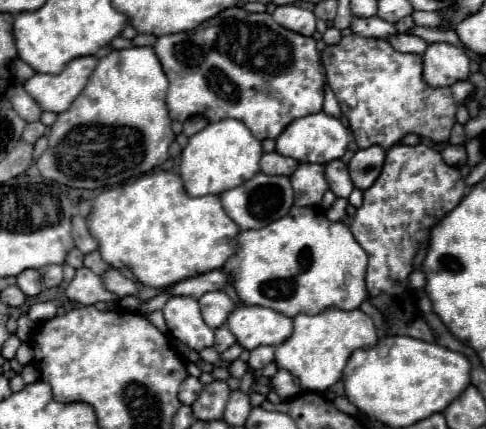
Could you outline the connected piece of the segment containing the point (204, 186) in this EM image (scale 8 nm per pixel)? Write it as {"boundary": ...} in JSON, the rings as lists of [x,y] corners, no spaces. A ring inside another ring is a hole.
{"boundary":[[[227,118],[211,122],[201,132],[193,134],[181,152],[179,176],[183,180],[185,192],[189,196],[207,196],[233,190],[259,172],[261,154],[261,142],[253,138],[253,134],[239,120]]]}

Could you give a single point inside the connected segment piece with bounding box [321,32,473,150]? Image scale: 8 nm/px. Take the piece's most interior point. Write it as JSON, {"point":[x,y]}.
{"point":[380,91]}

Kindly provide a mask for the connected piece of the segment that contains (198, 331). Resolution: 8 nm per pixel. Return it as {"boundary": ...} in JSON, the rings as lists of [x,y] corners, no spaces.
{"boundary":[[[171,296],[163,306],[167,330],[191,350],[201,352],[213,346],[213,330],[203,322],[199,302],[189,296]]]}

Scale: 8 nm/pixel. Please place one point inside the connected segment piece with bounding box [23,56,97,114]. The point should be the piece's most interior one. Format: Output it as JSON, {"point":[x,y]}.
{"point":[53,92]}

